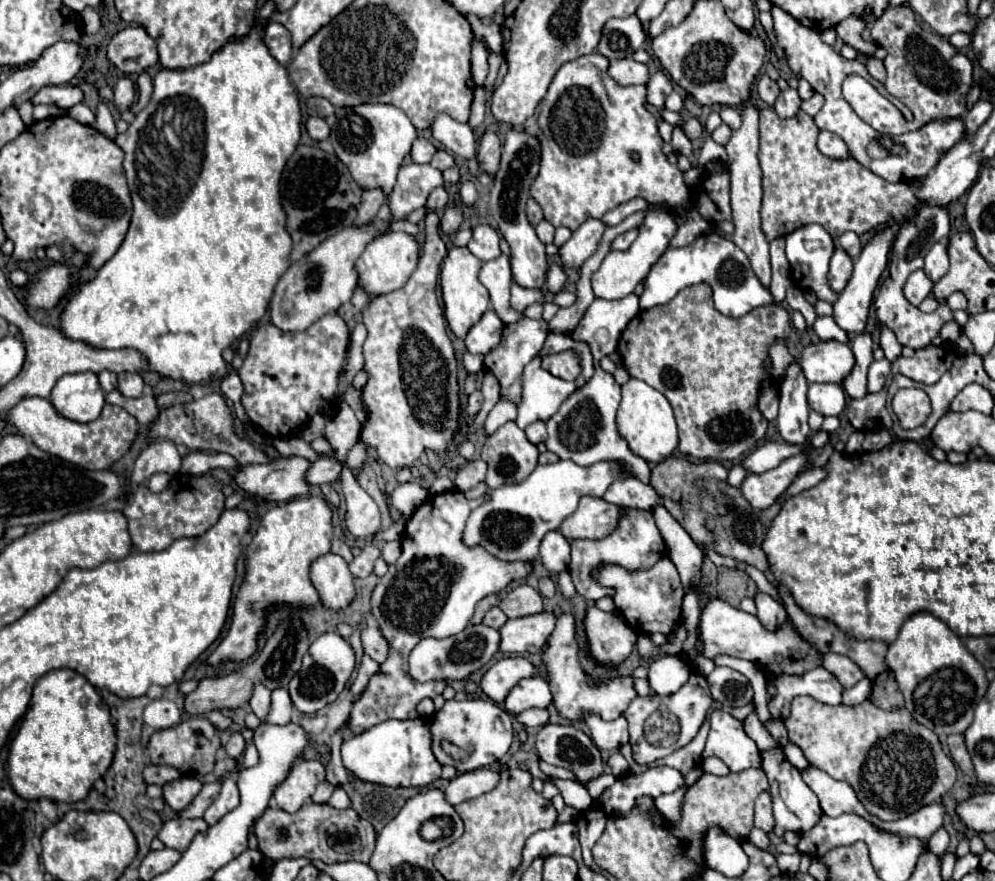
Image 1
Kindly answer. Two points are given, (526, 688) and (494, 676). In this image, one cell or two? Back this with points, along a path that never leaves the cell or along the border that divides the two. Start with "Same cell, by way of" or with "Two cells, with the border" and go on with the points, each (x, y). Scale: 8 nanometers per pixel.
Two cells, with the border (504, 702), (511, 689), (521, 679), (532, 677), (538, 673)

